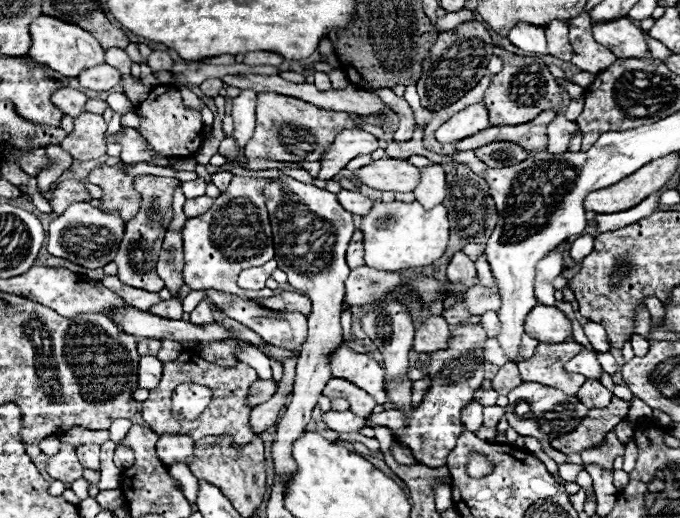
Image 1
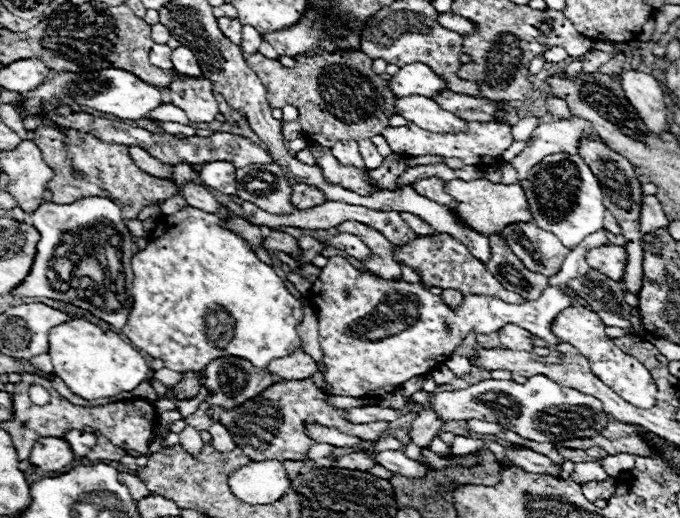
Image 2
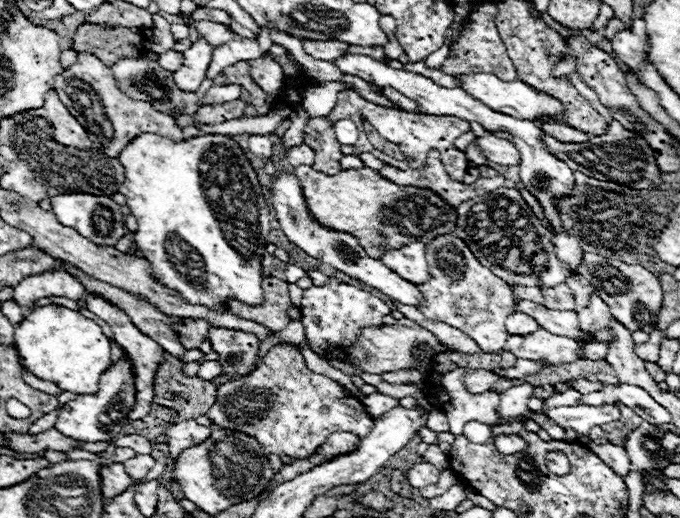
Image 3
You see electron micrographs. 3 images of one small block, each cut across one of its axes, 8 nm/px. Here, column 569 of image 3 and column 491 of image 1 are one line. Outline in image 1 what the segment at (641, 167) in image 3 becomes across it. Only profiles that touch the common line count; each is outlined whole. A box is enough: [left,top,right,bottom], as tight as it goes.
[476,142,528,166]

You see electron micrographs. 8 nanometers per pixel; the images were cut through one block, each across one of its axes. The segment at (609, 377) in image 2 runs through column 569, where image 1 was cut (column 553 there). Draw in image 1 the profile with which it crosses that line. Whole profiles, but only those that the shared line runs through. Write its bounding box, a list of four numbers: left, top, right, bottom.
[524,304,572,344]

